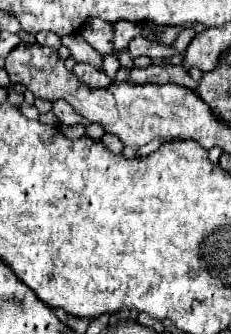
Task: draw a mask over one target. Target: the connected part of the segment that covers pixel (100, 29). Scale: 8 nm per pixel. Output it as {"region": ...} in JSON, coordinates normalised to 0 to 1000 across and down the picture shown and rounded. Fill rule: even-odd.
{"region":[[[394,57],[351,81],[351,105],[420,159],[437,165],[489,159],[489,75],[437,57]]]}

